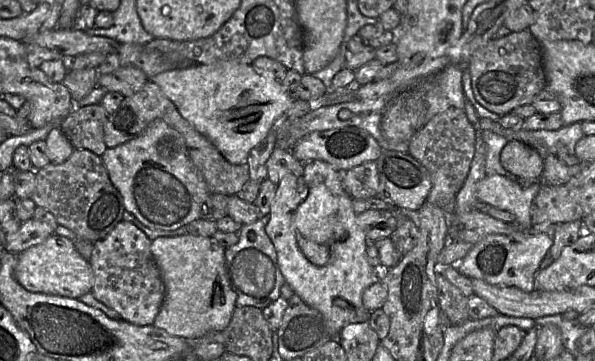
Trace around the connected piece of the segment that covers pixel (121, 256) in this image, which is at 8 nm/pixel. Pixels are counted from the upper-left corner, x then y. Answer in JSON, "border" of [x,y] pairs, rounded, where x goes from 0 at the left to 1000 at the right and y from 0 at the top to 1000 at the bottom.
{"border":[[[203,609],[175,659],[156,673],[151,734],[158,823],[229,900],[257,898],[277,828],[277,789],[254,701],[254,665],[229,623]]]}

